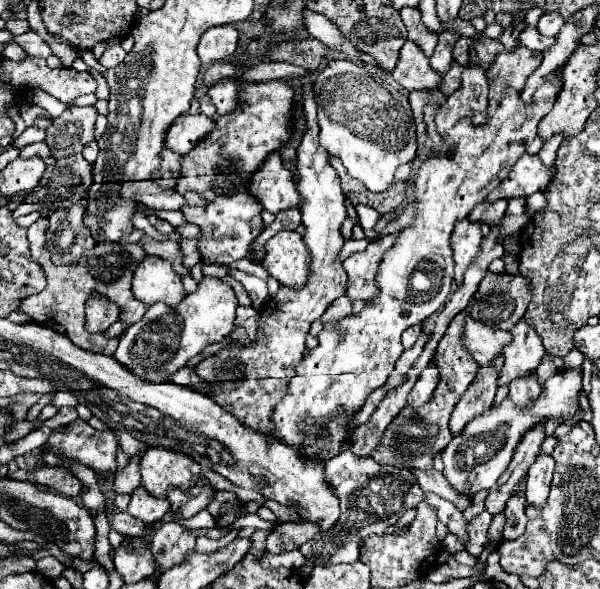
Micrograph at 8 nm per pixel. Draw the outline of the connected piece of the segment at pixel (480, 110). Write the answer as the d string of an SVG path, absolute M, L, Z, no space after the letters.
M468 64L462 72L462 86L450 94L440 106L440 112L436 116L436 128L440 136L446 134L448 128L452 128L464 114L474 116L474 122L480 124L486 120L488 114L488 80L482 66Z

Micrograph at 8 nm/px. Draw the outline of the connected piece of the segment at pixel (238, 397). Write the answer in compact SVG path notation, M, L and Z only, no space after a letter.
M304 86L304 110L306 110L306 122L308 132L302 138L302 144L298 146L298 174L300 184L298 190L304 196L300 212L302 212L302 224L306 226L304 244L310 254L310 276L306 286L302 286L296 292L286 292L284 288L278 290L274 298L270 298L264 304L264 310L258 318L258 332L254 344L242 344L232 342L220 352L204 358L196 364L194 372L200 378L238 378L238 380L222 380L222 382L208 382L210 392L208 394L228 394L226 400L230 406L236 408L236 404L244 404L244 396L248 396L248 404L252 404L252 428L264 426L266 432L274 430L272 424L272 412L280 398L284 398L288 390L288 378L296 376L296 366L304 356L306 344L304 338L310 330L310 324L324 314L324 310L344 294L344 268L342 262L338 262L338 252L344 246L344 238L340 234L340 226L346 218L346 196L340 190L340 180L334 168L328 162L328 152L320 148L318 142L318 122L316 122L316 102L312 96L312 86Z

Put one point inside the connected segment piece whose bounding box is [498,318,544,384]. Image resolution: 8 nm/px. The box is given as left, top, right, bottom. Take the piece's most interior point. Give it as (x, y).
(525, 351)

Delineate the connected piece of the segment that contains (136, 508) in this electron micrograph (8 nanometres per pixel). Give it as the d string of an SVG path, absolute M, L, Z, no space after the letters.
M138 486L132 492L132 500L128 504L128 514L142 520L144 524L160 522L168 510L170 510L170 500L166 496L154 498L144 486Z

